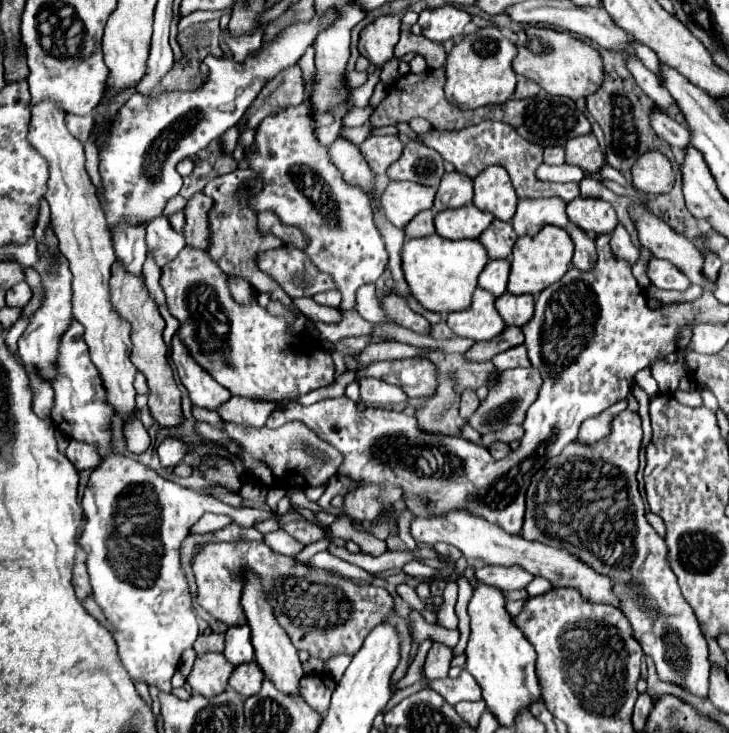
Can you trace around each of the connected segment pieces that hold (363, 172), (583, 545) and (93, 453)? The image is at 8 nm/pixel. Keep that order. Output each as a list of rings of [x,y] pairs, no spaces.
[[[337,138],[329,146],[329,156],[333,164],[345,174],[345,180],[351,184],[359,184],[365,192],[377,192],[375,188],[375,176],[365,164],[363,156],[359,154],[359,148],[345,138]]]
[[[629,408],[611,420],[611,432],[599,442],[583,444],[579,440],[573,440],[569,446],[563,448],[559,456],[551,458],[531,480],[525,496],[527,512],[521,536],[525,540],[535,540],[553,548],[567,550],[589,568],[595,568],[595,572],[613,578],[613,594],[619,598],[621,612],[627,616],[633,628],[633,636],[641,644],[643,652],[653,658],[659,678],[681,684],[697,696],[707,696],[707,642],[701,630],[697,632],[699,624],[695,622],[695,614],[679,592],[677,580],[667,560],[667,544],[645,518],[645,506],[635,478],[639,468],[639,450],[641,418]]]
[[[71,440],[67,450],[65,450],[65,456],[73,462],[73,466],[77,466],[79,470],[85,470],[85,468],[95,468],[101,460],[99,452],[97,452],[97,446],[95,444],[85,444],[85,442],[79,442],[79,440]]]

